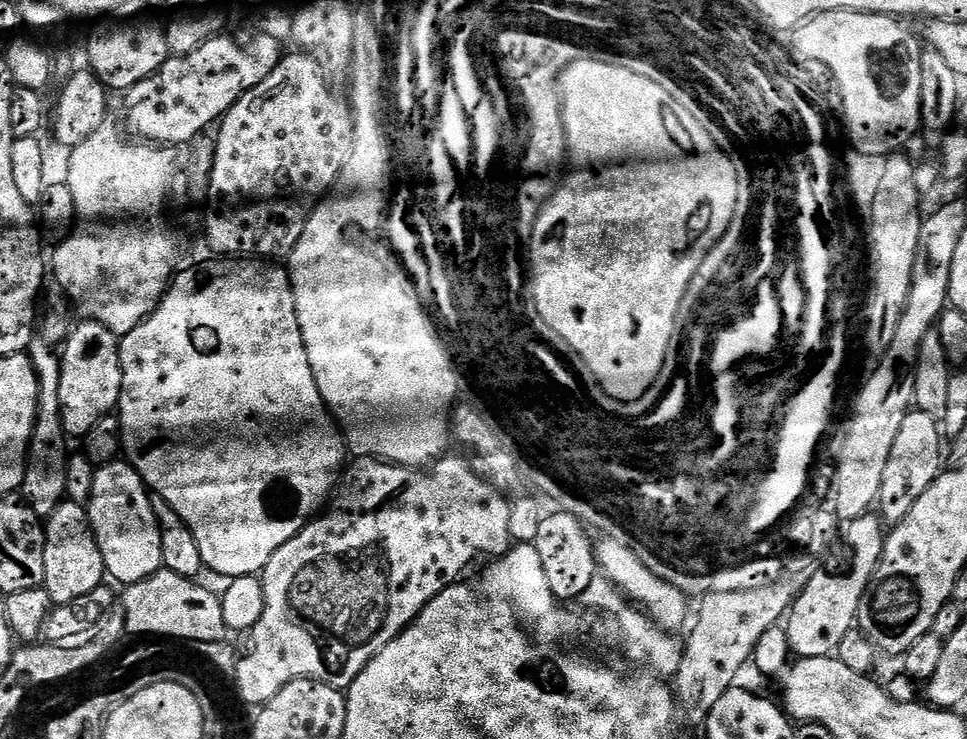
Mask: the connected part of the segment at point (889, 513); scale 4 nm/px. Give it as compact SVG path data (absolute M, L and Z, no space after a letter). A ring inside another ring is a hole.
M909 410L902 418L898 438L890 446L890 458L886 458L886 470L882 470L882 490L878 490L878 515L885 525L895 526L914 510L914 502L926 494L930 482L942 474L940 459L945 459L946 448L940 445L942 428L937 417L919 410ZM880 508L880 509L879 509Z

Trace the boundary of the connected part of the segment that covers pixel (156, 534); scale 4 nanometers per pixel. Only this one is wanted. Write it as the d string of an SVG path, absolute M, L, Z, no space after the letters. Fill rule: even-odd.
M117 458L111 464L102 464L94 474L94 490L86 505L88 517L102 550L105 573L120 586L137 584L160 571L162 558L162 534L160 523L152 509L152 496L147 484L127 459Z

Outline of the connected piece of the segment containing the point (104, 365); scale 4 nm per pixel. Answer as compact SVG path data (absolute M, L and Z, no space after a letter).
M87 318L69 331L59 353L62 379L58 382L58 406L62 410L62 426L70 438L82 438L90 434L90 430L102 418L113 415L120 407L122 394L122 362L120 361L120 337L115 336L102 322Z

